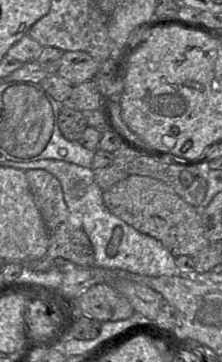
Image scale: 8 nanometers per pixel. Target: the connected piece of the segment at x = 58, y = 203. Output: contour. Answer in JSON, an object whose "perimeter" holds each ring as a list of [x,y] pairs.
{"perimeter":[[[30,169],[25,171],[34,202],[38,208],[47,229],[49,243],[45,255],[22,266],[32,271],[45,272],[54,267],[57,258],[63,258],[81,267],[94,266],[94,250],[87,234],[79,227],[69,222],[69,210],[64,200],[63,190],[59,180],[44,169]]]}

